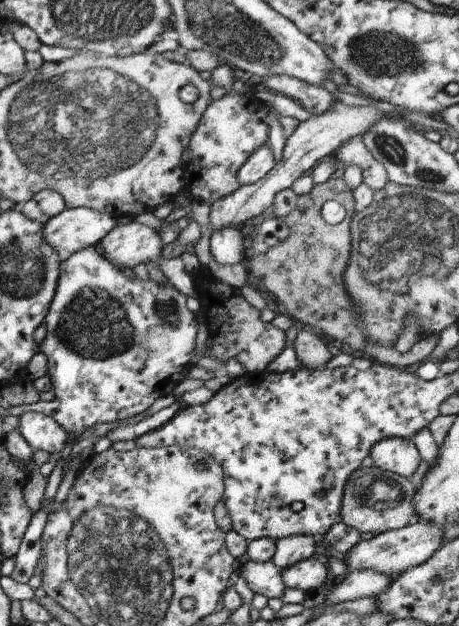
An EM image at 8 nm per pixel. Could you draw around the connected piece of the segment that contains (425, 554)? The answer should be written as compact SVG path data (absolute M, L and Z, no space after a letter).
M414 520L411 524L391 529L367 540L359 540L340 558L349 571L369 569L388 577L396 577L408 568L425 562L441 542L443 529L437 529L425 521Z

